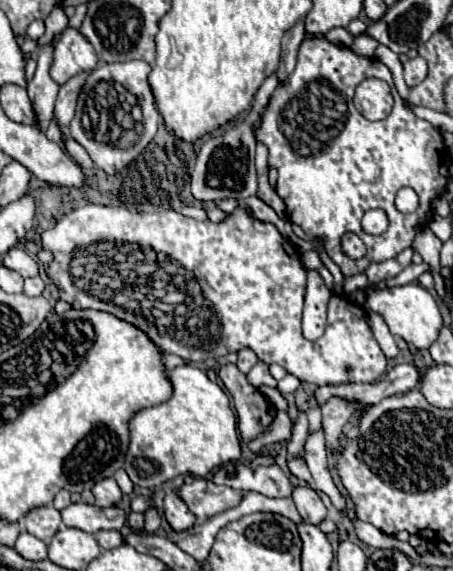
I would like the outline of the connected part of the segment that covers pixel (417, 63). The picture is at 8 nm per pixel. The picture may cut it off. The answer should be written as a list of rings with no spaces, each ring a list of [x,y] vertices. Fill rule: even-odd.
[[[416,56],[404,64],[404,80],[408,86],[420,84],[426,78],[426,72],[428,72],[426,62],[420,56]]]

